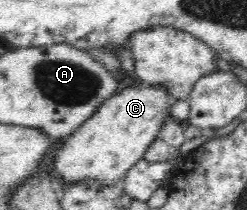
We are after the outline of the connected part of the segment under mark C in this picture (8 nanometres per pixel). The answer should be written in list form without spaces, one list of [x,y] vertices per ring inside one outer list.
[[[159,85],[129,86],[119,94],[115,93],[111,98],[107,98],[107,101],[95,110],[95,114],[70,134],[60,149],[55,150],[54,167],[51,171],[59,175],[60,186],[83,180],[96,180],[101,186],[113,186],[118,180],[124,180],[127,171],[144,158],[147,149],[158,137],[164,120],[171,115],[172,106],[167,89]]]

